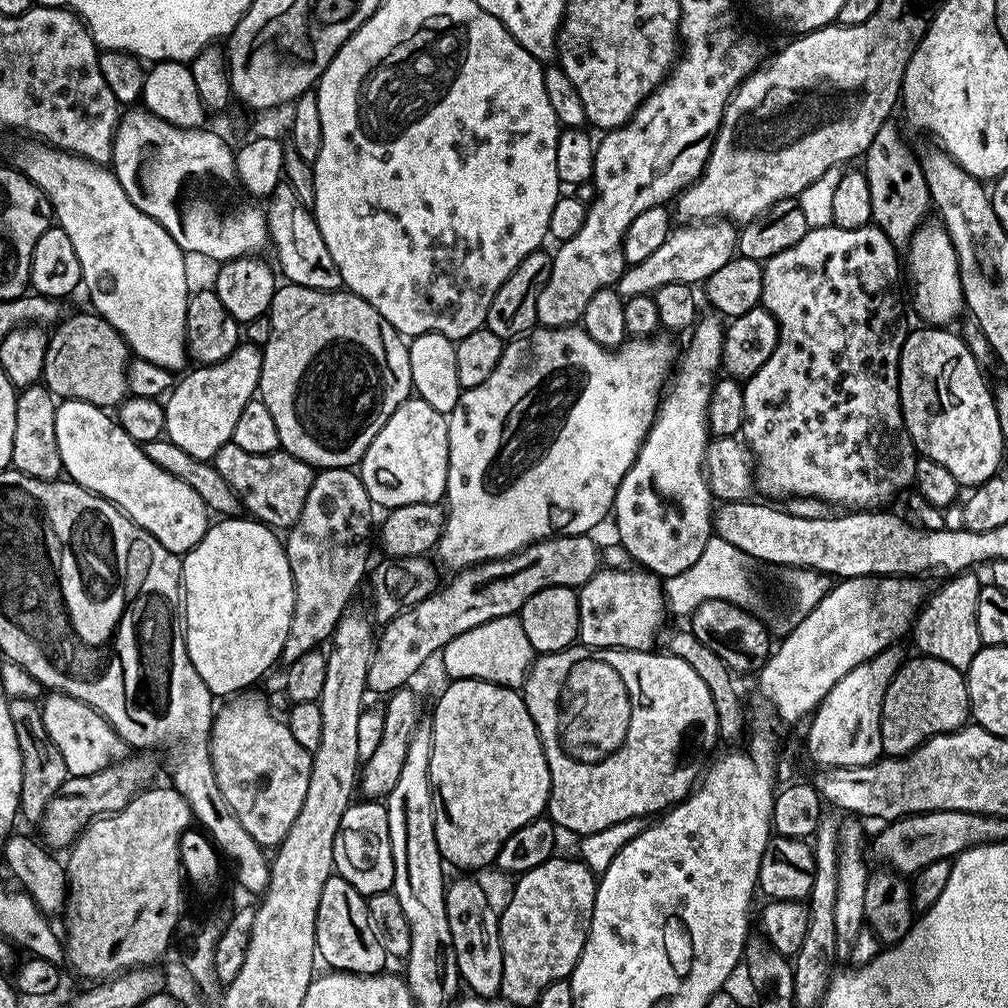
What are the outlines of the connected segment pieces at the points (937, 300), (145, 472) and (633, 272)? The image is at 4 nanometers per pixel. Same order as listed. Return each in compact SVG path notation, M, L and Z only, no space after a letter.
M928 222L908 241L906 251L906 272L912 275L912 304L928 326L952 326L965 311L962 294L962 278L958 266L958 254L950 234L940 222Z
M61 399L57 403L54 438L58 438L63 475L115 504L138 527L158 538L166 550L177 554L190 551L210 527L208 507L186 482L154 466L143 447L108 416L105 409L90 402Z
M723 220L711 222L693 222L673 227L666 242L646 258L646 262L638 262L625 267L620 279L614 287L621 296L650 296L662 286L671 284L703 285L704 281L714 274L714 270L726 266L738 252L737 225Z

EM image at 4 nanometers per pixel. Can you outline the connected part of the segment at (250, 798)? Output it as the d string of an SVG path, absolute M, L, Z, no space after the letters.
M240 694L229 699L224 709L215 713L212 722L212 737L208 739L208 752L212 755L214 778L218 778L218 790L222 790L230 810L238 814L238 822L250 833L250 838L262 846L279 846L290 834L302 804L306 802L306 786L310 786L312 753L298 746L287 723L276 720L270 714L268 701L263 695Z

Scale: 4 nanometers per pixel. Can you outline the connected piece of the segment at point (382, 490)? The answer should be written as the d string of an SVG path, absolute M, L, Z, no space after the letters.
M418 398L403 400L386 418L386 426L374 434L374 442L366 450L366 454L358 465L360 481L366 486L366 494L370 494L373 505L391 510L396 507L410 506L411 503L440 504L446 490L446 474L448 473L448 418L434 406L426 406Z

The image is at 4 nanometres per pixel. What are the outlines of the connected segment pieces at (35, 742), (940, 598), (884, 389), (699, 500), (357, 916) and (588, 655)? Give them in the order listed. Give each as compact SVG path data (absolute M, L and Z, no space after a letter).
M9 699L10 718L14 722L14 734L18 737L18 750L22 750L22 794L20 810L23 819L39 821L54 797L60 795L64 781L68 779L68 767L58 754L58 746L50 742L46 726L42 722L41 705L36 700Z
M969 570L945 579L948 581L924 601L910 633L919 655L938 658L938 662L946 662L946 666L954 666L963 673L967 673L970 662L974 662L974 654L982 647L978 634L978 594L982 581L976 574Z
M867 224L858 230L842 230L835 226L827 228L809 228L806 235L800 239L799 242L794 242L794 246L790 246L790 250L784 250L782 254L774 254L774 258L763 261L764 273L762 274L762 298L760 304L775 318L777 326L780 328L780 337L778 338L777 346L774 352L770 354L770 358L766 359L766 364L760 370L748 378L744 384L744 427L742 429L742 439L752 452L752 458L755 467L758 469L758 488L765 492L767 499L772 502L785 502L794 496L801 496L802 498L814 498L824 500L826 503L839 506L844 510L876 510L884 504L887 500L892 500L899 494L903 488L911 489L916 479L916 461L918 453L912 444L910 434L904 425L904 415L902 414L902 406L900 405L900 345L903 344L904 339L907 338L910 328L909 325L904 325L904 304L900 301L900 272L902 276L902 260L896 257L898 252L897 245L892 243L890 238L886 238L886 234L875 224Z
M701 315L691 329L690 335L692 335L692 337L688 340L688 349L686 349L685 352L683 349L683 351L679 353L678 359L674 365L674 371L666 385L666 391L660 397L660 405L656 411L654 422L650 426L650 430L642 442L642 446L638 450L638 454L630 466L630 470L626 470L626 478L622 478L620 492L616 495L616 502L614 505L616 532L620 535L617 536L618 542L629 552L633 561L635 561L641 569L647 570L651 572L653 576L661 578L667 578L680 574L684 570L689 570L690 566L693 566L694 562L697 562L698 558L701 558L701 553L706 547L707 540L714 534L714 497L712 491L708 488L708 480L704 477L704 455L708 449L708 442L710 439L708 430L708 407L710 406L710 398L712 397L712 388L716 385L718 373L721 371L721 364L723 362L722 348L725 325L722 323L719 315L711 315L712 316Z
M333 874L322 886L322 898L318 902L316 919L316 951L319 959L329 964L329 969L337 972L351 972L354 976L375 976L385 971L384 963L390 960L384 945L372 926L365 896L350 882Z
M573 646L563 648L561 652L546 652L537 655L524 678L522 695L526 702L526 710L530 710L530 718L534 718L534 726L538 730L538 738L542 742L542 750L546 754L546 762L550 766L550 782L552 793L546 809L547 819L557 829L565 828L568 832L577 832L577 837L588 836L596 831L604 830L627 819L652 818L679 804L692 791L698 780L698 768L692 765L692 752L695 748L712 748L718 744L718 714L714 710L714 698L710 698L710 690L706 682L698 678L698 674L682 658L668 655L664 650L635 652L621 648L585 648Z

